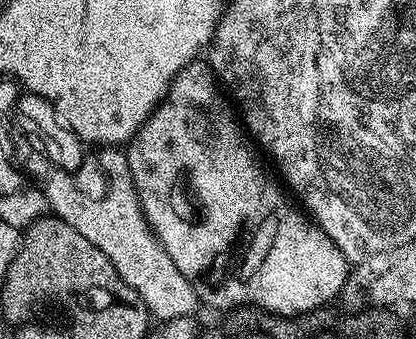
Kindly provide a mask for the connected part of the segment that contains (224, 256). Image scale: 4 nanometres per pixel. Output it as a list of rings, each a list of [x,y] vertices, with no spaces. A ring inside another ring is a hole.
[[[196,60],[190,62],[185,68],[181,68],[181,72],[177,72],[177,76],[171,81],[171,87],[167,90],[166,98],[147,117],[143,127],[138,130],[126,147],[125,153],[129,172],[135,181],[135,190],[139,193],[139,203],[143,214],[147,217],[147,223],[151,225],[151,230],[165,248],[165,252],[169,252],[173,264],[177,264],[177,272],[181,272],[181,276],[185,276],[185,280],[191,282],[191,287],[195,289],[195,294],[204,307],[206,305],[212,306],[215,310],[221,310],[220,312],[228,312],[236,306],[255,305],[269,313],[283,315],[303,314],[319,307],[326,307],[328,304],[334,303],[333,300],[338,294],[340,297],[344,293],[349,273],[348,260],[341,252],[341,248],[337,248],[337,244],[333,244],[333,240],[329,240],[325,231],[316,226],[314,221],[288,197],[284,187],[278,181],[275,183],[267,175],[267,170],[259,163],[254,149],[256,150],[256,147],[249,141],[232,103],[225,97],[224,91],[215,77],[215,71],[206,61]]]

